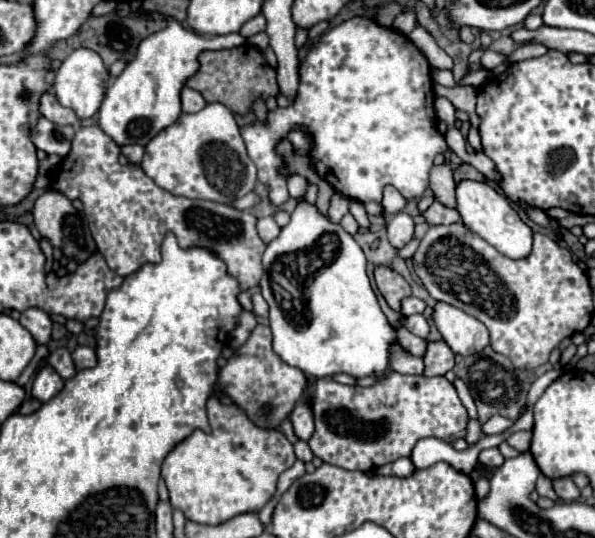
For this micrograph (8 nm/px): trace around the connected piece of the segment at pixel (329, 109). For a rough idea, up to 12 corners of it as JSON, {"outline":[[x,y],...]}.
{"outline":[[349,19],[299,87],[241,127],[269,201],[279,141],[347,199],[415,201],[447,151],[431,67],[399,31]]}

